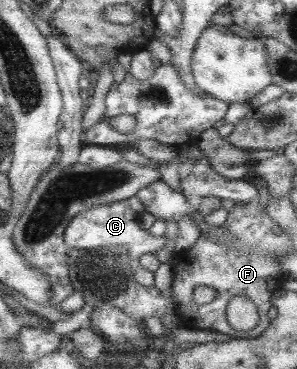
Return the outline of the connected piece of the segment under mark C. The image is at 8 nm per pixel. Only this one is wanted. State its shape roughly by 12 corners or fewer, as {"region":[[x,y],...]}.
{"region":[[125,201],[86,208],[63,232],[68,249],[106,247],[144,288],[139,258],[166,244]]}

